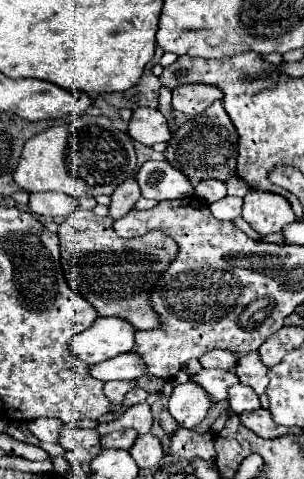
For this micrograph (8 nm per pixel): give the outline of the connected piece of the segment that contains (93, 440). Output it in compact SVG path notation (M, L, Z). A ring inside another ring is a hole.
M66 425L60 439L62 447L66 449L66 459L70 463L90 463L104 447L100 445L100 435L94 429L78 429Z

